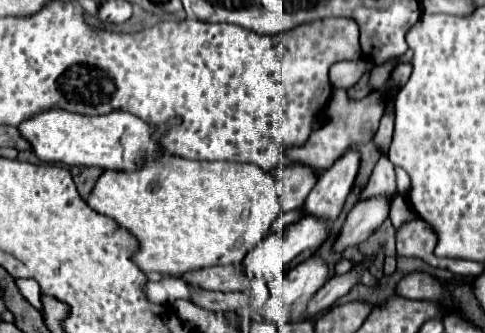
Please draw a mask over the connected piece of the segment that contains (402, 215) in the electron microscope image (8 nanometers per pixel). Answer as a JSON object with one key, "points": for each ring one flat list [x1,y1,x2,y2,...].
{"points":[[397,193,393,197,391,211,389,211,389,219,391,219,391,223,393,223,395,229,399,229,403,223,415,219,415,213,413,213,413,209,411,209,411,205,409,205,409,201,407,201,405,195,399,195]]}

